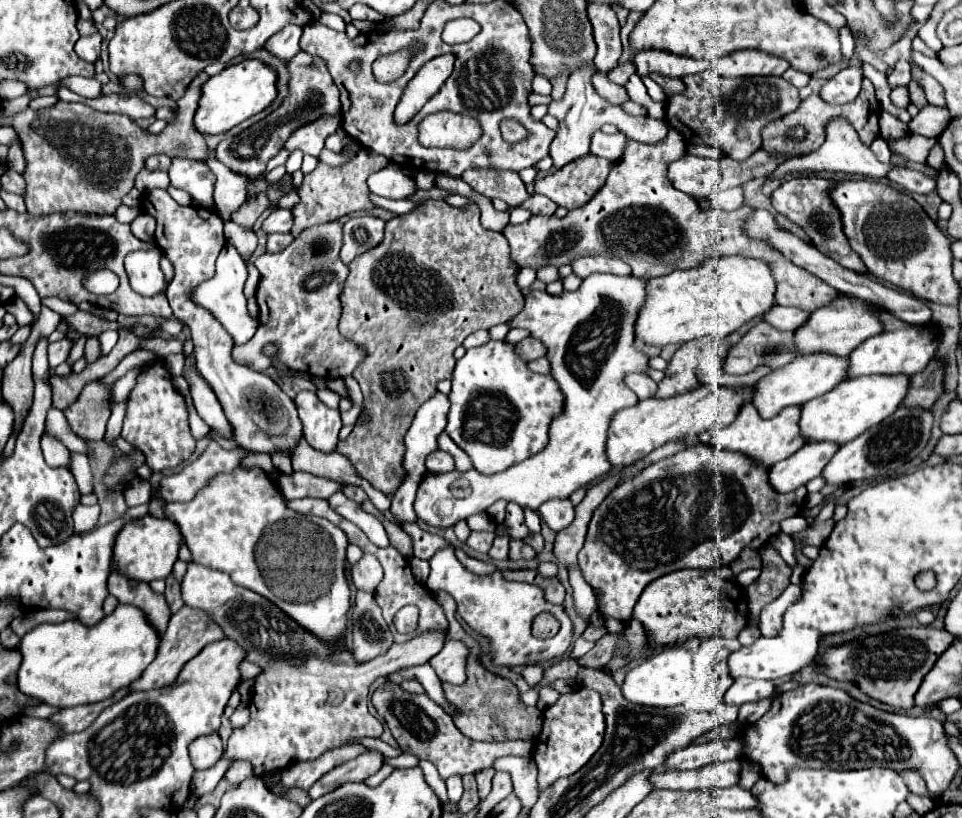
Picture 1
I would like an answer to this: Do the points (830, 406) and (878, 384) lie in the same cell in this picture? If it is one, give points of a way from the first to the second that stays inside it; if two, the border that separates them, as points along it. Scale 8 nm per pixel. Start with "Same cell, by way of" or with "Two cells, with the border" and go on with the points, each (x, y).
Same cell, by way of (839, 403)

